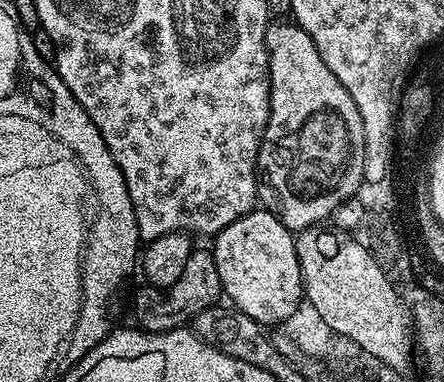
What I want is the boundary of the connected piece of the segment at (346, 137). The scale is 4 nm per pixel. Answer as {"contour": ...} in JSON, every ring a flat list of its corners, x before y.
{"contour":[[275,20,267,28,267,72,271,75,271,107,267,117,267,126,263,130,263,143,259,146,259,156,257,159,257,198,266,209,285,224,285,228,292,232,308,230,310,226,317,226,326,223,337,204,341,204,349,198,354,198,360,193,359,186,364,185,363,164,365,160,365,128,361,120,361,112,357,112,357,104,353,104,353,96,345,92,345,84,329,72,329,64,321,60,321,52,317,52,317,44,309,40,309,36,294,21]]}

